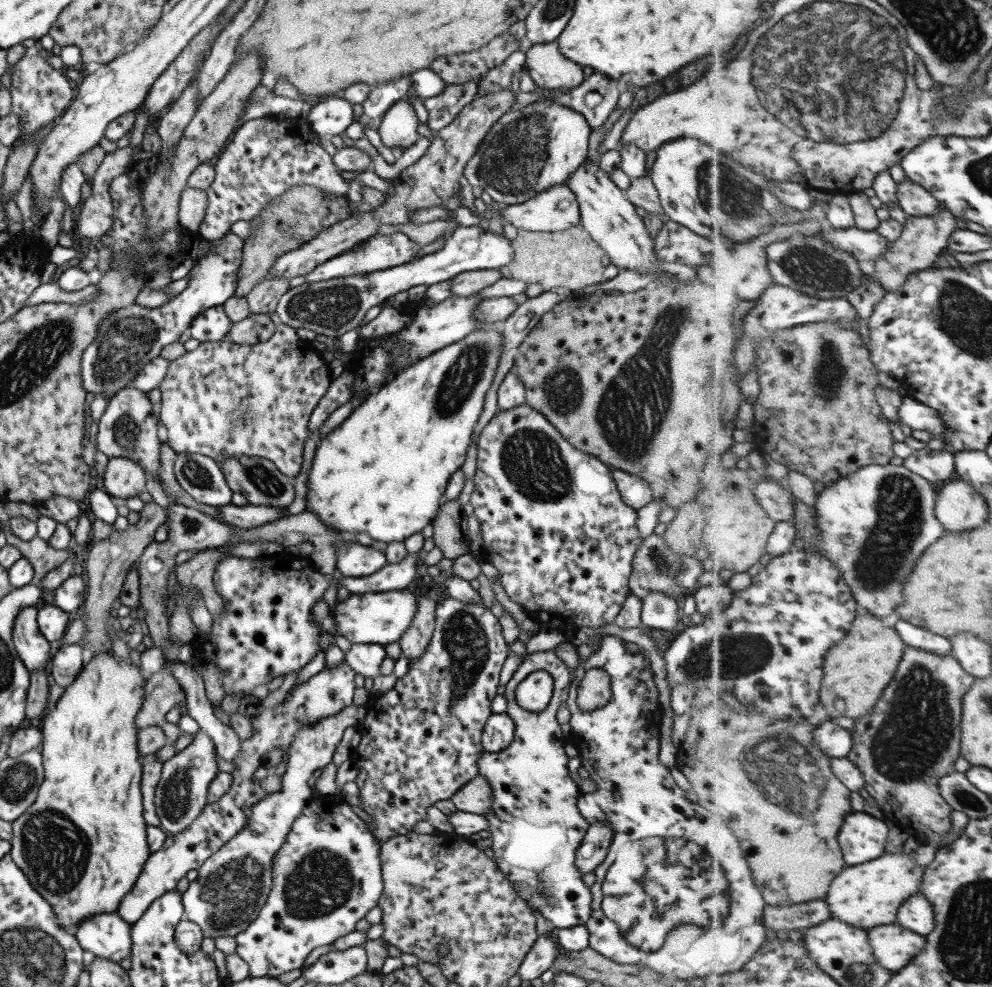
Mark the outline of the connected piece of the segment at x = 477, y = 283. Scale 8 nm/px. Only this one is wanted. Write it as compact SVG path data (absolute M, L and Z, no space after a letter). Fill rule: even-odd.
M498 269L469 270L459 272L451 276L449 281L449 291L458 297L471 297L477 292L491 286L495 281L501 279L501 273Z

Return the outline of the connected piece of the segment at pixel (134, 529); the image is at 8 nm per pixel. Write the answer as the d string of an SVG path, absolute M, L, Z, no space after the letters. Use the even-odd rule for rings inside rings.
M153 500L143 503L139 521L136 524L128 525L123 531L112 530L109 538L96 541L92 544L85 562L85 576L87 576L87 594L83 598L79 618L85 624L85 632L82 640L85 644L81 645L83 666L88 662L87 658L101 651L110 652L111 643L107 635L105 625L109 620L109 608L115 598L120 594L122 583L129 566L135 565L137 558L143 552L143 548L153 542L157 528L165 523L164 510Z

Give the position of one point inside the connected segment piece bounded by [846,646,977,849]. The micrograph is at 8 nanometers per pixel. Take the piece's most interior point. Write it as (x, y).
(912, 740)

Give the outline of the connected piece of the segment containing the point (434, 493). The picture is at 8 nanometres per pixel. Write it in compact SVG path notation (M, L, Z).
M475 328L473 332L469 332L467 336L429 353L426 357L411 363L404 371L399 372L384 385L381 385L377 391L366 397L366 401L356 406L356 408L345 418L338 426L335 426L331 432L325 437L317 441L315 454L313 454L313 462L311 469L307 474L305 492L305 508L311 512L320 522L321 525L334 529L339 533L350 536L353 533L365 533L372 538L376 544L382 546L389 542L403 542L405 538L409 538L412 534L419 533L427 524L435 518L439 506L442 504L443 492L446 488L447 481L450 476L462 466L467 446L471 440L471 432L476 424L480 413L482 412L483 399L485 392L489 388L501 352L503 336L501 333L481 328Z

